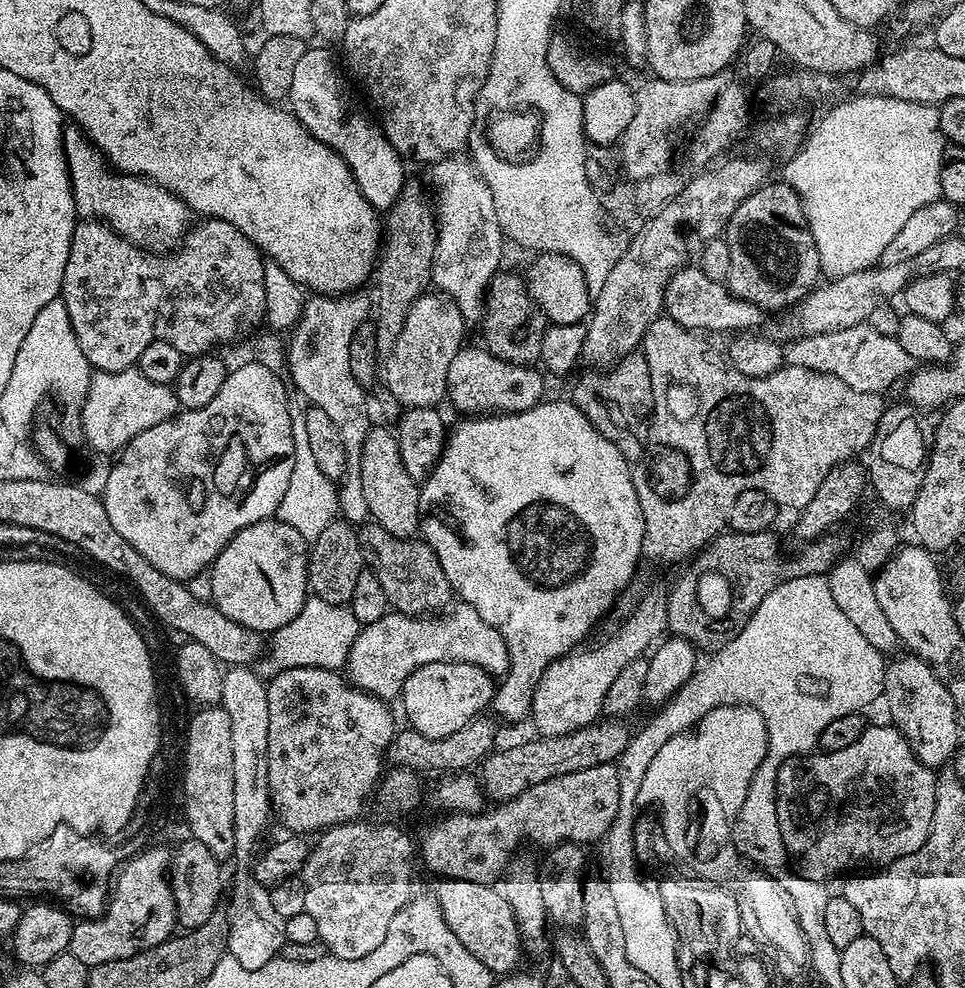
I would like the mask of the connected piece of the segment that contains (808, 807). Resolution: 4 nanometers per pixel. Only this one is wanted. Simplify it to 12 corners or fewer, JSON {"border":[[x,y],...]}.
{"border":[[895,726],[778,770],[801,876],[876,870],[930,834],[937,773]]}

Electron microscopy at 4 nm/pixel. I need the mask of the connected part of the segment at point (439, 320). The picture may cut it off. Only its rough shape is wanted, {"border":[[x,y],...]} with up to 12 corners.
{"border":[[443,294],[418,297],[386,357],[389,392],[437,407],[466,321]]}

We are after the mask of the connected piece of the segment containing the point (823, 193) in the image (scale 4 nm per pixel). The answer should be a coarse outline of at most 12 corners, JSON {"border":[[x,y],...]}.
{"border":[[836,104],[783,165],[835,278],[941,199],[940,109]]}

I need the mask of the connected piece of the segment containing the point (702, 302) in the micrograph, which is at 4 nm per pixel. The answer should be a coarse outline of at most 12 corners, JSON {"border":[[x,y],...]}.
{"border":[[688,264],[665,283],[665,315],[699,332],[748,332],[763,309]]}

